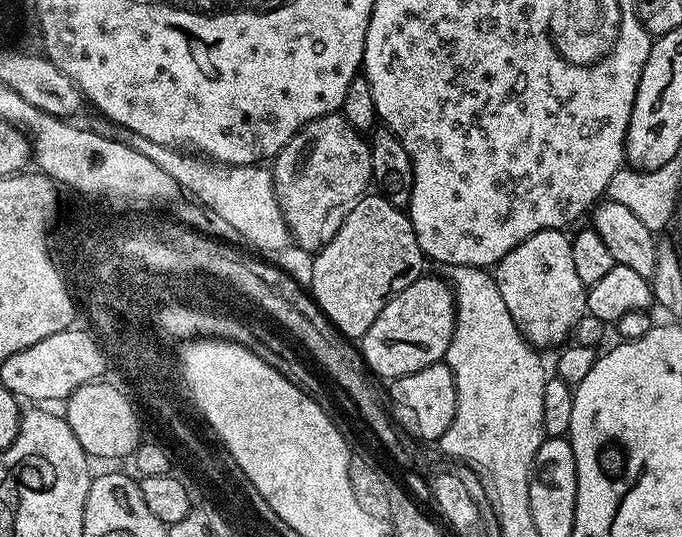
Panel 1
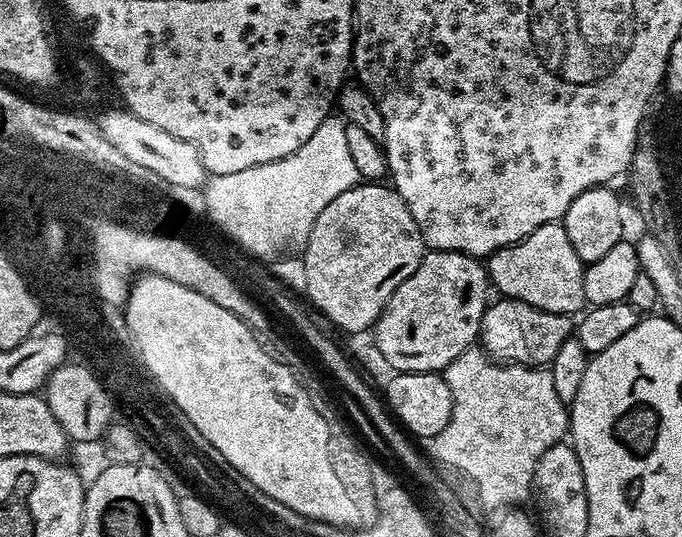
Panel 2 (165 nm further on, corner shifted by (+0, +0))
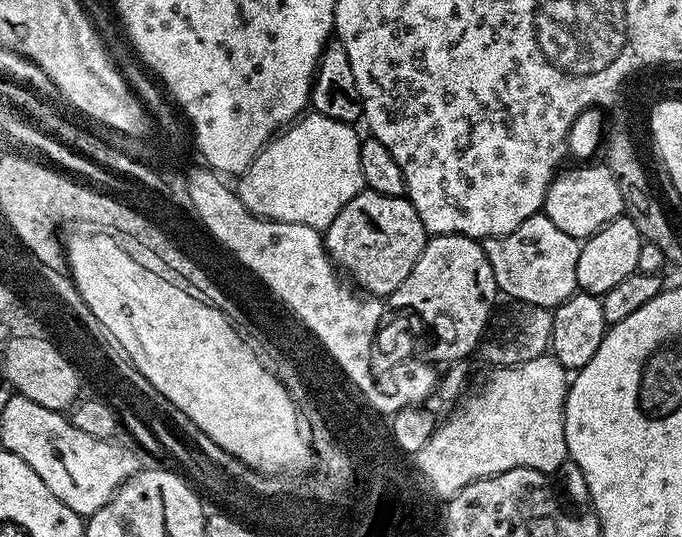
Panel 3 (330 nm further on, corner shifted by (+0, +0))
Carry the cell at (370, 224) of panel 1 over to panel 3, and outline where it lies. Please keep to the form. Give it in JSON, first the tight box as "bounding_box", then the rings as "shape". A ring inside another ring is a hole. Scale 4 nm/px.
{"bounding_box":[322,190,430,298],"shape":[[[367,190],[350,198],[350,202],[342,206],[338,218],[323,229],[322,235],[324,249],[337,269],[348,271],[357,289],[377,298],[391,296],[402,282],[406,282],[406,274],[414,270],[430,239],[422,226],[422,218],[418,218],[418,210],[414,210],[407,195],[383,196]]]}

